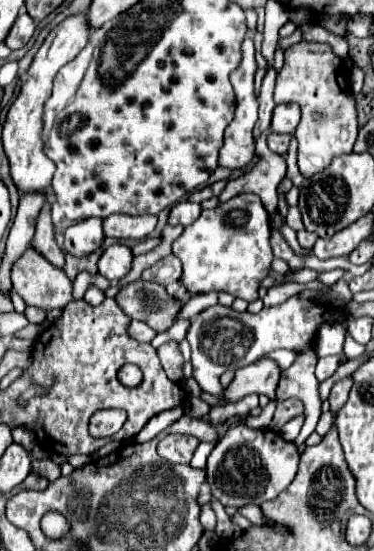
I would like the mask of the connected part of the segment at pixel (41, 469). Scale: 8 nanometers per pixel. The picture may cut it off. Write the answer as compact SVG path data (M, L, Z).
M44 459L44 461L32 461L32 471L42 473L42 475L48 477L50 481L54 481L54 479L60 477L60 467L58 467L54 461L50 461L50 459Z

